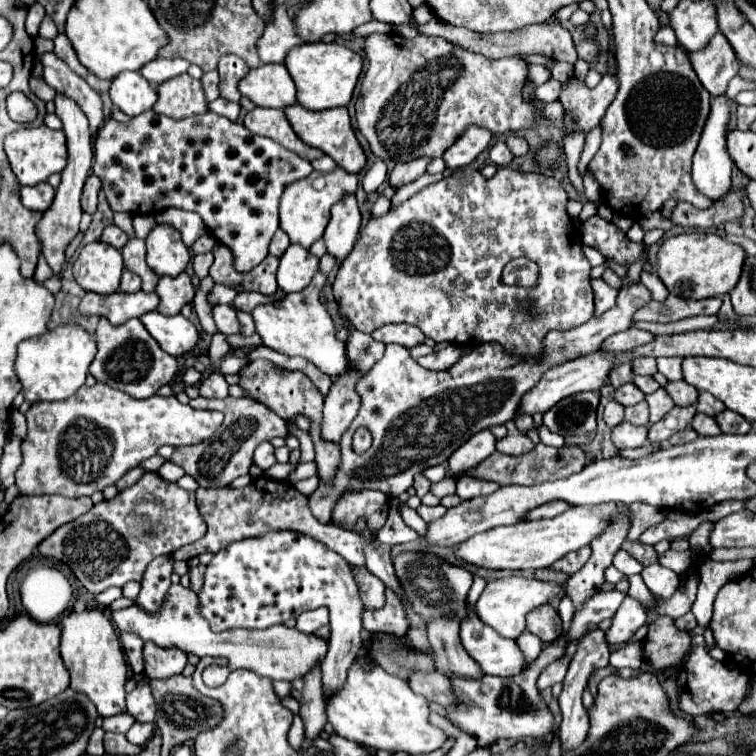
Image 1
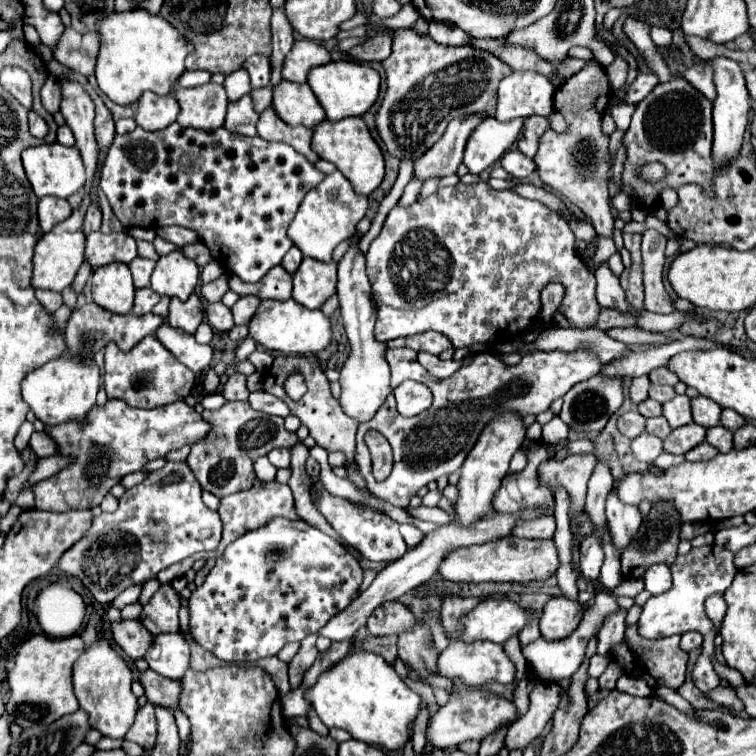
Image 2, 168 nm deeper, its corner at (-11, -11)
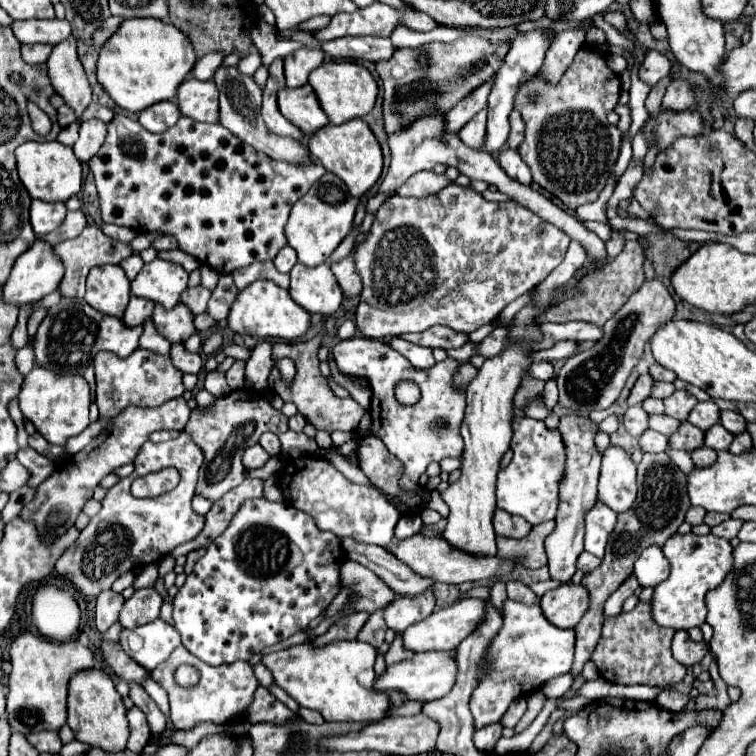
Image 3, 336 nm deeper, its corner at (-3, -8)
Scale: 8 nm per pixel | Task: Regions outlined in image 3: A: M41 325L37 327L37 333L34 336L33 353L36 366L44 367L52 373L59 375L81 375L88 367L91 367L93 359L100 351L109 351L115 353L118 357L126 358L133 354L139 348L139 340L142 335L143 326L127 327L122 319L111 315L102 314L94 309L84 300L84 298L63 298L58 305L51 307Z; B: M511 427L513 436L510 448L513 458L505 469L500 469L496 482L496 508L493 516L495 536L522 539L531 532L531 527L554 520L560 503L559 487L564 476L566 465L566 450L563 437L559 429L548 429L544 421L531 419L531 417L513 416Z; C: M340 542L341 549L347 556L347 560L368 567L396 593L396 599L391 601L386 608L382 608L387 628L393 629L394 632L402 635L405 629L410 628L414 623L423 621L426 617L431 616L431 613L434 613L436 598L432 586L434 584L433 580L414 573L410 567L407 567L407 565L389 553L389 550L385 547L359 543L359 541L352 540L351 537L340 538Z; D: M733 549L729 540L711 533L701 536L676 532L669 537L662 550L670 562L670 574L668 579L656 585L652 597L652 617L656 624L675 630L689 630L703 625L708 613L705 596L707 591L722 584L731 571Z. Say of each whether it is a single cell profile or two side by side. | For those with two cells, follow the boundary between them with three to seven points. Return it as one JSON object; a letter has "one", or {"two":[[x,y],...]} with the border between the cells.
{"A":"one","B":{"two":[[496,508],[501,508],[510,514],[518,514],[531,526]]},"C":{"two":[[432,586],[416,595],[396,596]]},"D":"one"}

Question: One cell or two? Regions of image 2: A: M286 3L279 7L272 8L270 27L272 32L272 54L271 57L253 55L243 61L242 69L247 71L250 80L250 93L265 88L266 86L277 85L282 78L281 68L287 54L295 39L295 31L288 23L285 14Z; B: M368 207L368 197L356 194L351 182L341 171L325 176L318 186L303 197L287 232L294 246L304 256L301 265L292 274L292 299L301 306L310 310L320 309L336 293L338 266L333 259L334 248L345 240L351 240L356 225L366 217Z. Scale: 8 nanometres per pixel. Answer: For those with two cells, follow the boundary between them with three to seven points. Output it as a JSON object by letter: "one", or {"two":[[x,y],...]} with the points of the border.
{"A":{"two":[[270,57],[271,75],[269,83],[271,85]]},"B":{"two":[[304,257],[308,256],[322,261],[332,259]]}}

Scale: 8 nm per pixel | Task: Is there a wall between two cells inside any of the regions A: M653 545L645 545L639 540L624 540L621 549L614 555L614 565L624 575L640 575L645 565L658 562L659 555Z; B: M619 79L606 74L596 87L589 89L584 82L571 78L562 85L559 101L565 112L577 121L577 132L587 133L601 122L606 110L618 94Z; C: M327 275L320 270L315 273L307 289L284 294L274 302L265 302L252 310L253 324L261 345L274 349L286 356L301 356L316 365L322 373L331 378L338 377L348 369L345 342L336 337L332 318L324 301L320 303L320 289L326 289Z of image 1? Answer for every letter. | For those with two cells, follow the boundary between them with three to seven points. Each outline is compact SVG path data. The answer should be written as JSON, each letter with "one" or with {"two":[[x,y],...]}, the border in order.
{"A":{"two":[[621,548],[626,550],[643,566]]},"B":"one","C":"one"}

